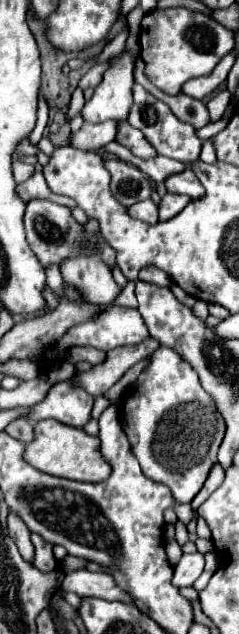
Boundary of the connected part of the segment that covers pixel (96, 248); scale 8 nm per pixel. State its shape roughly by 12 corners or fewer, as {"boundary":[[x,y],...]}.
{"boundary":[[33,199],[25,211],[29,247],[43,267],[75,255],[115,251],[87,233],[71,209]]}

